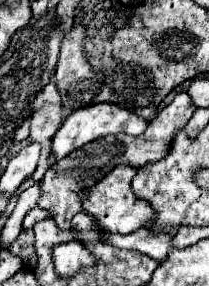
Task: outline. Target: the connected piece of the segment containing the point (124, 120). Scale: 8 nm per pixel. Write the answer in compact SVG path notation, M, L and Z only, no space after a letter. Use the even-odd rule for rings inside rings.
M93 104L87 108L79 108L67 116L67 120L61 124L61 128L57 130L57 134L53 138L53 154L59 160L59 158L65 158L71 150L77 150L79 146L85 146L97 138L103 138L109 134L119 134L119 132L139 136L145 132L145 128L147 128L145 118L141 118L117 104Z

